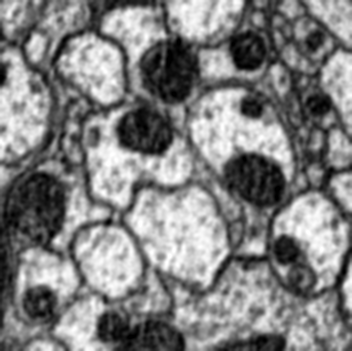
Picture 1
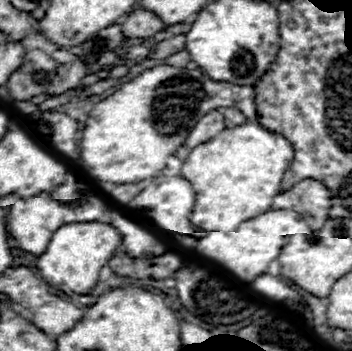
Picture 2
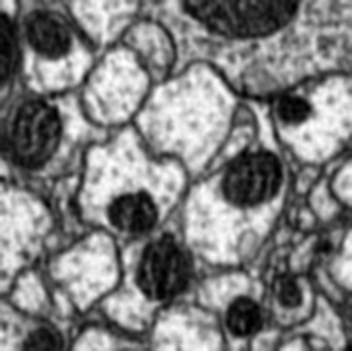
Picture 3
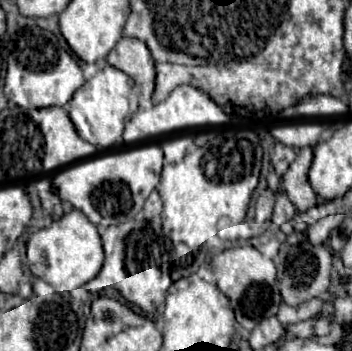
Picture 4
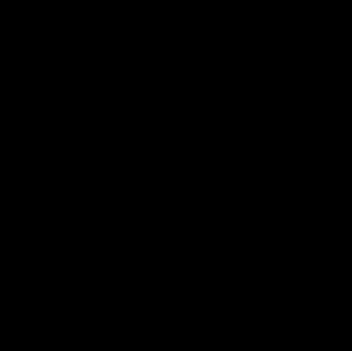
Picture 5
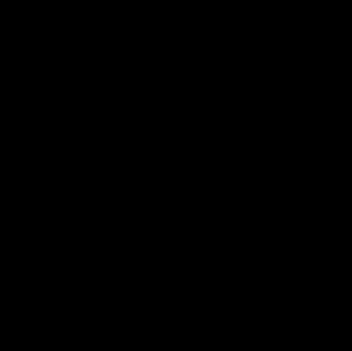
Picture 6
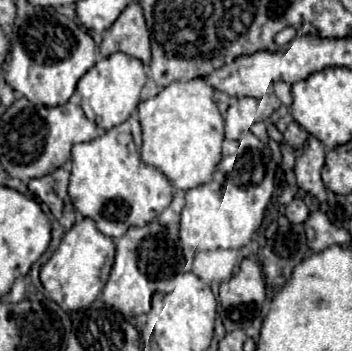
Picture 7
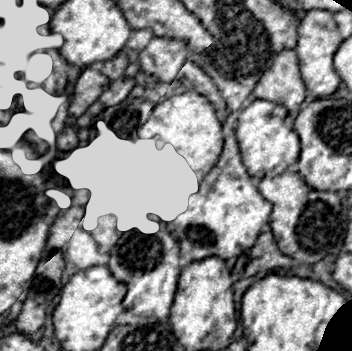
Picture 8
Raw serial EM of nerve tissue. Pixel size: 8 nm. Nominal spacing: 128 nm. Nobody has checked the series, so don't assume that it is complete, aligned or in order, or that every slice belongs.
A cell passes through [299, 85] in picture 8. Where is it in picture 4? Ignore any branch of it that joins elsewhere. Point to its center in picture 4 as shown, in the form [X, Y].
[132, 56]

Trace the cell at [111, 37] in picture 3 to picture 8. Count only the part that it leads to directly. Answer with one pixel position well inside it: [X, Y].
[318, 40]

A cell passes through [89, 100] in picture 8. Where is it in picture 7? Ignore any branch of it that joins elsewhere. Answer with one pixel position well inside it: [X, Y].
[309, 161]

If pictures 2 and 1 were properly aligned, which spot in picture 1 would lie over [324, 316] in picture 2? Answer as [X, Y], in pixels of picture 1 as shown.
[33, 336]

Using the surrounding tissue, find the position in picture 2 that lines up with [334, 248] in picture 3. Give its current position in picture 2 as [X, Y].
[103, 29]

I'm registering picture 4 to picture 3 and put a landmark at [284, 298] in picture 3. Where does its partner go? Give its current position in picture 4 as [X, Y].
[298, 286]

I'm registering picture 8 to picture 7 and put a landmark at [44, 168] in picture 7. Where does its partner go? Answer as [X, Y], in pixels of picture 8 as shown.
[283, 242]

